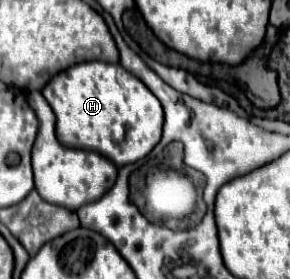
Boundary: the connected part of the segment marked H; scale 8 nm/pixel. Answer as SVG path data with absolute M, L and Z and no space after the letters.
M77 63L57 73L41 93L57 117L57 139L61 139L65 147L97 151L117 167L143 159L161 139L161 103L143 81L125 71L119 63Z

